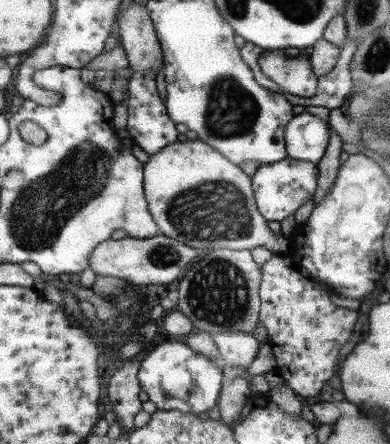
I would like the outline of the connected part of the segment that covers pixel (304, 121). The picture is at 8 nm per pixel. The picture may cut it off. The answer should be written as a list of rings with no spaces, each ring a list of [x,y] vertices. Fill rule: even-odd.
[[[308,112],[297,114],[286,129],[287,156],[317,165],[330,140],[331,128],[323,119]]]

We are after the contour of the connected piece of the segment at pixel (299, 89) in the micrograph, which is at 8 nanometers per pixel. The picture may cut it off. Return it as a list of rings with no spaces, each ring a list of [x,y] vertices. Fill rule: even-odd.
[[[264,50],[260,68],[272,82],[276,82],[280,94],[308,98],[318,91],[318,76],[314,74],[309,58],[302,52]]]

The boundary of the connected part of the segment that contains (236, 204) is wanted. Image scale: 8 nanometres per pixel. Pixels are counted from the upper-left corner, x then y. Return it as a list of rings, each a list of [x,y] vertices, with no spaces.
[[[202,140],[168,145],[150,155],[144,169],[147,202],[160,232],[196,249],[252,250],[265,246],[273,254],[290,253],[291,238],[274,236],[252,196],[254,183],[238,165]]]

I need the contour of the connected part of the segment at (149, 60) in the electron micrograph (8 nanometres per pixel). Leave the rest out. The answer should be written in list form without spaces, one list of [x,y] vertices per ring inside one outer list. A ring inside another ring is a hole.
[[[132,3],[120,17],[120,29],[133,71],[162,73],[164,60],[152,19],[145,5]]]

